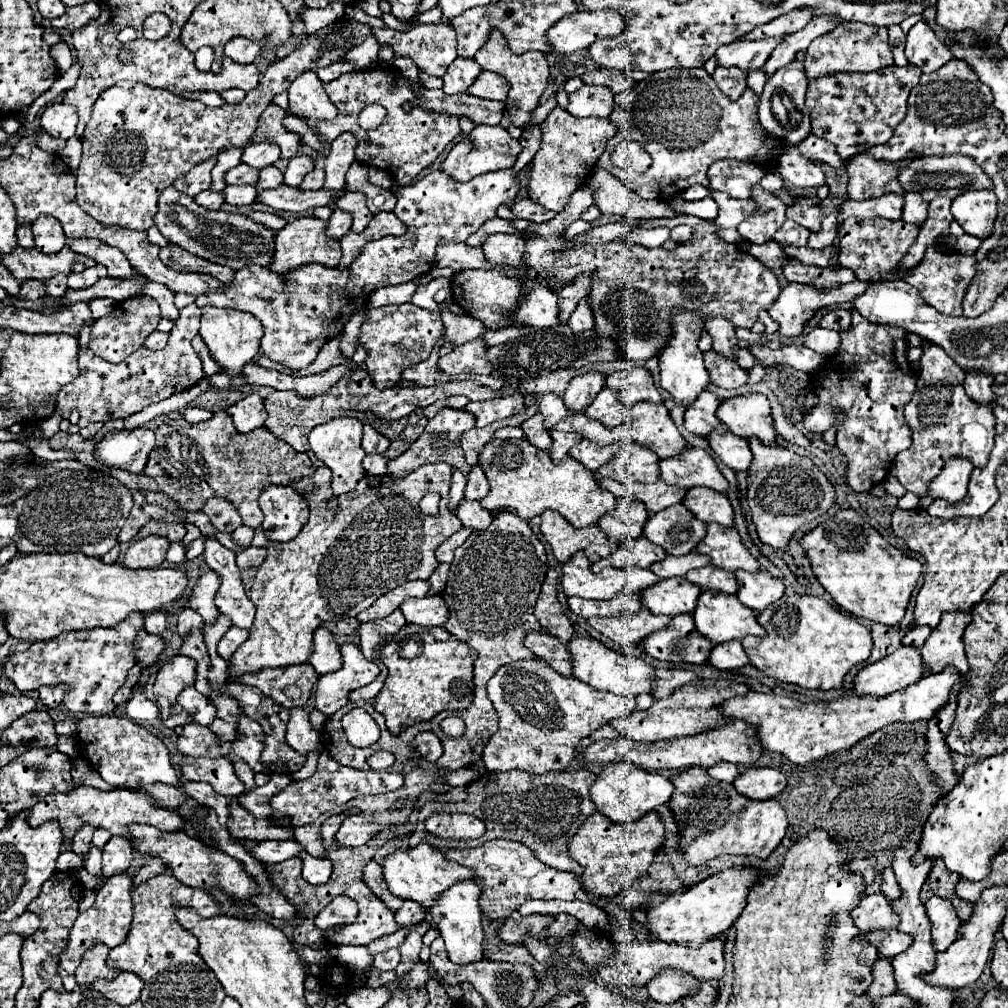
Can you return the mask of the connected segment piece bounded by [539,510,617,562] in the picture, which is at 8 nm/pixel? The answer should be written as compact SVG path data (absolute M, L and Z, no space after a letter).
M545 510L541 514L539 528L559 562L567 562L579 550L585 550L587 558L591 562L597 562L615 552L617 548L617 542L609 540L609 536L605 536L605 532L601 532L601 528L597 528L595 524L577 530L561 514L553 510Z

